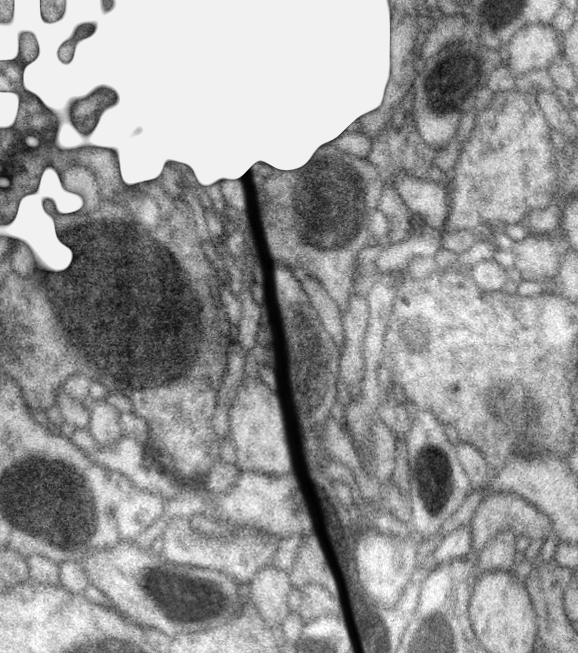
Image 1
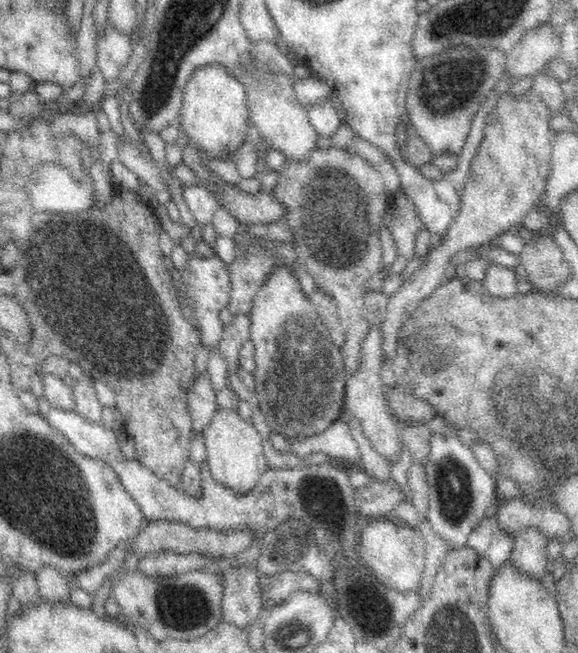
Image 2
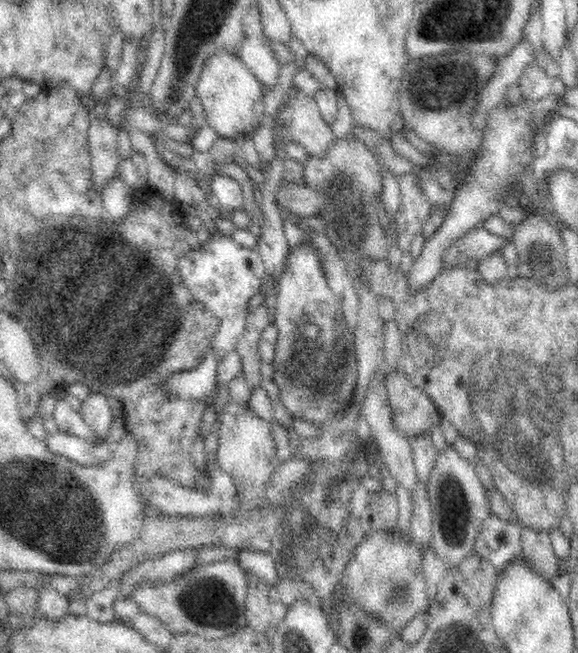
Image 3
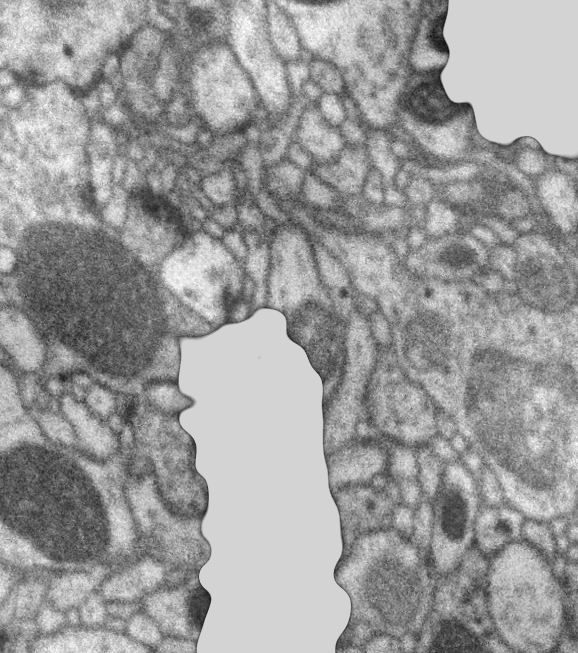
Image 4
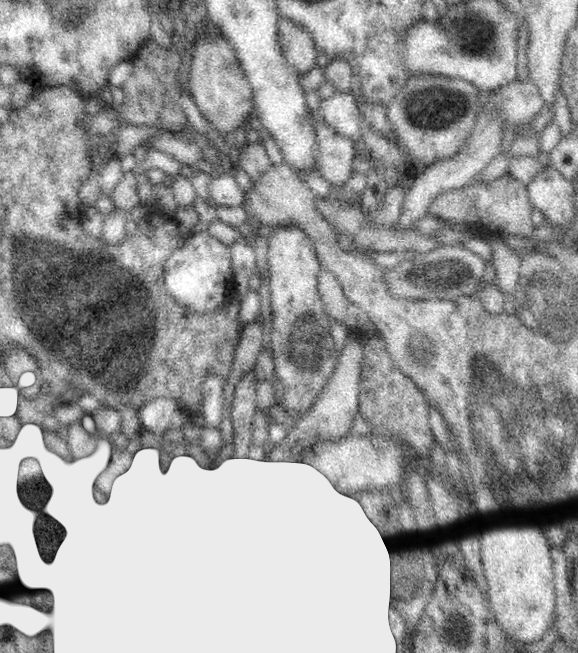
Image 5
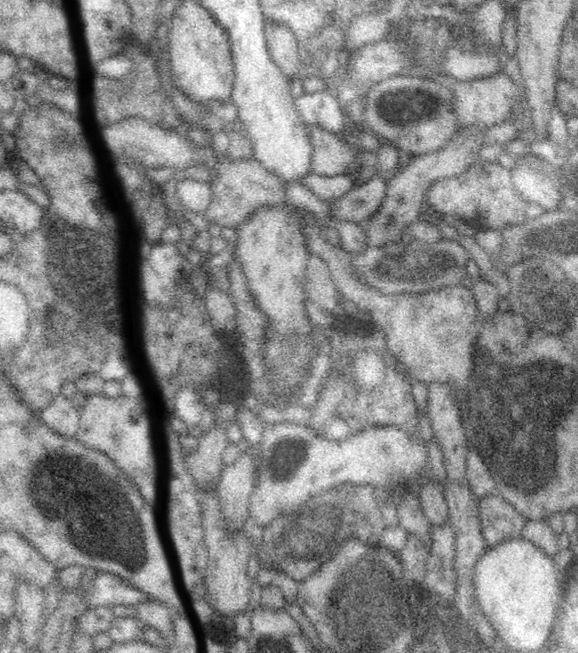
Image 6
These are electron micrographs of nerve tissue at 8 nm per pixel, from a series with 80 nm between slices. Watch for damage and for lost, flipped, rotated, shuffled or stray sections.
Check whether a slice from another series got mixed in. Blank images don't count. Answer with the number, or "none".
none

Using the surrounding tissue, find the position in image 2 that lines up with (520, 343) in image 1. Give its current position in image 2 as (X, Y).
(539, 345)

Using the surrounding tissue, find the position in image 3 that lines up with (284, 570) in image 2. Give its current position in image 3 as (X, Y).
(292, 575)

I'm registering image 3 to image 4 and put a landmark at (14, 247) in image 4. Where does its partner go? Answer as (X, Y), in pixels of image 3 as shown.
(8, 252)

